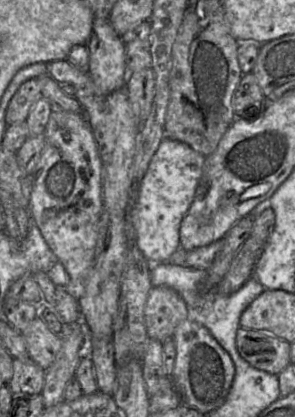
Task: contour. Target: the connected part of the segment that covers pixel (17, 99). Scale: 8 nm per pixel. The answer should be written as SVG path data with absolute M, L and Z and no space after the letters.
M37 78L24 82L12 96L5 114L6 124L19 124L25 122L29 112L42 97L40 81Z

